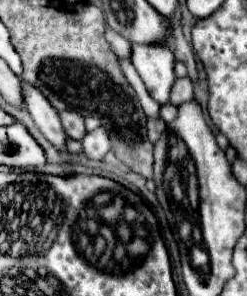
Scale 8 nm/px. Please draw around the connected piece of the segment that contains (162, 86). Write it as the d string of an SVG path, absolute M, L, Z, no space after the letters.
M152 43L152 45L132 45L130 59L142 77L150 95L160 103L168 103L170 89L176 79L174 75L174 53L170 43Z

